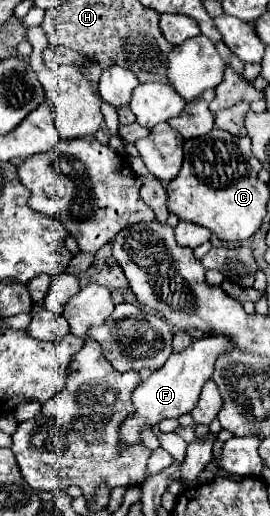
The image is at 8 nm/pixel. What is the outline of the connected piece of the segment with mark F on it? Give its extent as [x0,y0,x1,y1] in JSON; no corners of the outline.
[120,335,234,445]

